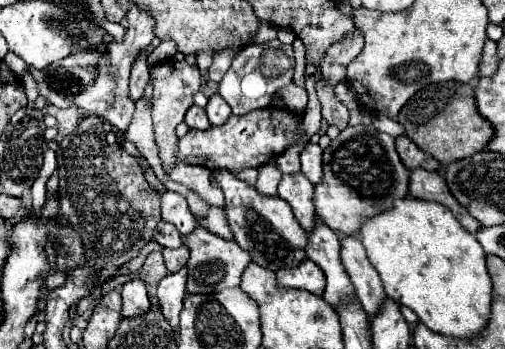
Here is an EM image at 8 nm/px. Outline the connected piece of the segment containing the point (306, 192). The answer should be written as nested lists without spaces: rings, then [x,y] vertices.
[[[286,173],[278,185],[278,195],[290,203],[298,223],[310,231],[314,227],[314,205],[312,205],[314,187],[302,173]]]

